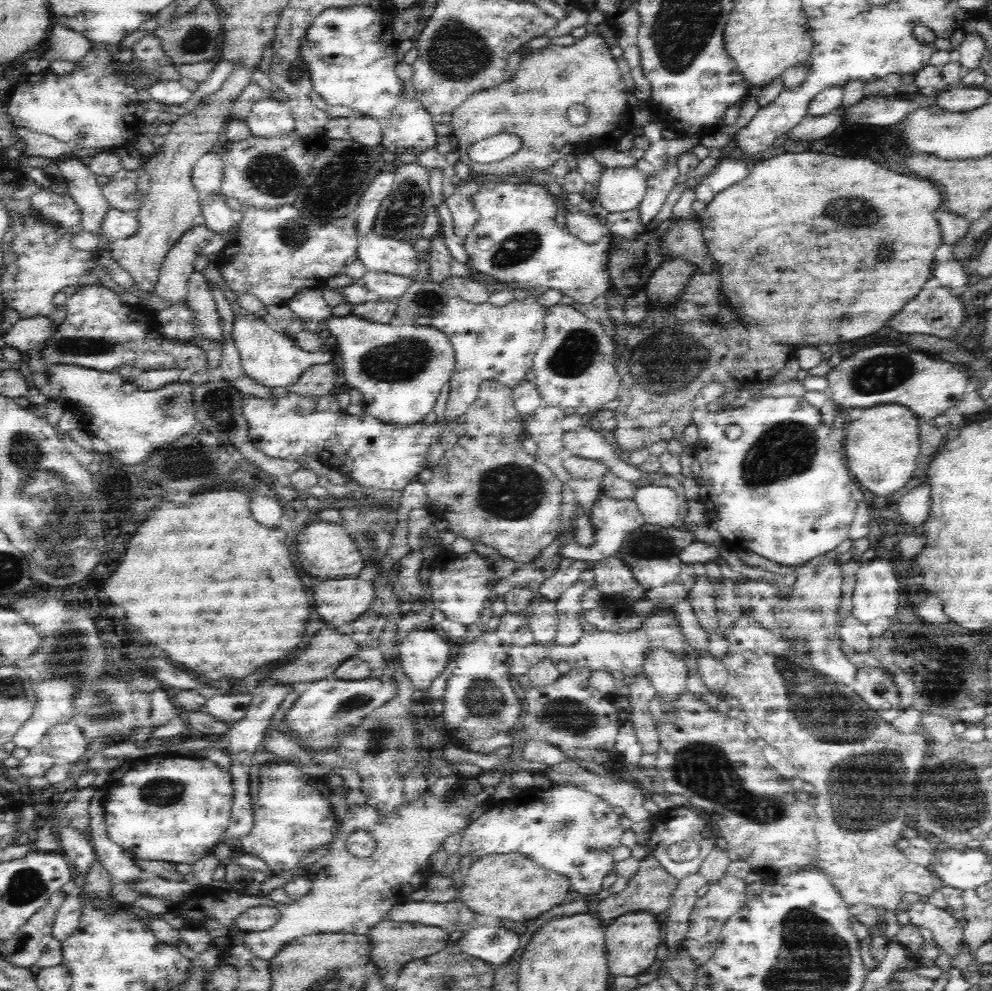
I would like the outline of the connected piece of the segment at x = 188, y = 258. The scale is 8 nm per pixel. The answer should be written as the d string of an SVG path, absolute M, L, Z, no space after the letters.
M205 225L194 226L167 252L152 292L165 300L166 306L185 304L189 276L195 271L194 260L214 236Z

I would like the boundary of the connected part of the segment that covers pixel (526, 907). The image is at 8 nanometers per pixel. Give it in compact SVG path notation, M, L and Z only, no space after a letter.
M522 853L491 854L473 862L468 875L458 887L460 900L474 913L490 914L498 918L508 918L514 922L524 922L540 916L542 912L568 900L573 894L569 881L560 874L548 871L535 864Z

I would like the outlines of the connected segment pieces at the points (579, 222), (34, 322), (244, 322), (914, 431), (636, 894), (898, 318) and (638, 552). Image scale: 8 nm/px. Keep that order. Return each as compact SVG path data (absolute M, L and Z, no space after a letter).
M568 210L565 214L565 221L567 230L584 244L597 243L603 236L610 234L607 223L594 212L586 215Z
M48 316L20 318L2 337L3 343L27 354L34 346L43 346L53 336L56 325Z
M252 313L243 314L234 320L232 336L239 351L244 374L276 395L288 392L289 388L300 380L307 368L333 362L337 357L336 351L331 348L316 353L305 352L295 344L293 339L269 328L269 322L253 316Z
M886 403L866 408L858 420L850 422L848 432L845 430L845 460L854 482L878 496L900 490L917 468L919 430L917 415L904 405Z
M648 855L640 861L640 870L628 882L628 886L624 892L618 895L611 894L607 898L599 902L598 916L602 920L604 926L608 926L612 922L612 918L618 918L626 913L651 913L652 915L666 912L671 903L672 895L677 890L679 881L673 878L658 862L657 858Z
M944 286L935 288L924 288L916 298L912 298L908 304L904 304L904 308L900 312L896 312L896 316L892 316L890 322L886 326L892 330L896 330L899 334L930 334L936 338L954 338L960 334L962 326L964 326L964 304L950 294L951 290Z
M645 522L624 538L624 542L620 544L618 552L614 555L626 563L640 587L650 590L672 584L678 578L680 566L683 563L679 554L689 544L692 544L692 535L690 535L689 530Z

